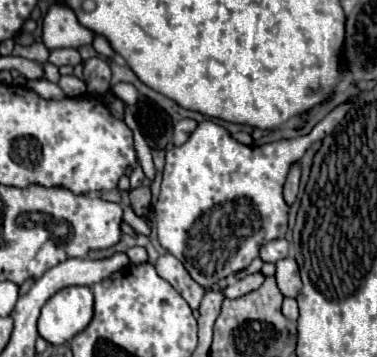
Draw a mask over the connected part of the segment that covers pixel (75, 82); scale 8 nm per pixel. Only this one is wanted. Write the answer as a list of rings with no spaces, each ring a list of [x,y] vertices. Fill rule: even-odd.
[[[60,76],[58,86],[64,90],[66,96],[72,96],[72,98],[76,98],[76,96],[86,92],[86,84],[82,80],[74,78],[74,76]]]

